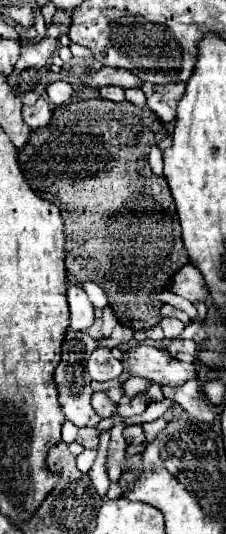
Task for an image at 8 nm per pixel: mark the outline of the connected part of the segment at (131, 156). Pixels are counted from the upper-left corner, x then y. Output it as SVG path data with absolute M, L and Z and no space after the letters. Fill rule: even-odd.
M87 99L55 107L49 125L31 131L25 147L17 153L21 173L29 187L41 199L51 201L61 209L65 221L65 261L69 279L73 285L83 285L85 281L97 283L105 291L109 307L117 315L119 323L133 331L151 329L161 321L161 303L153 301L149 295L157 287L165 287L169 283L173 269L189 263L167 181L153 175L147 161L151 147L165 137L165 125L157 115L153 115L153 111L149 111L147 105L137 107L129 101L113 103ZM79 237L83 237L83 245L73 245L73 239Z

